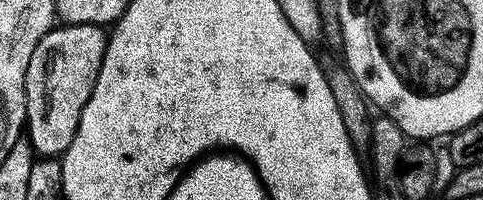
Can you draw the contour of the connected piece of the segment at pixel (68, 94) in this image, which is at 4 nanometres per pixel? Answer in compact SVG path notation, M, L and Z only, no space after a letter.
M60 25L34 49L30 73L26 73L28 119L26 138L37 156L55 160L74 145L80 118L94 91L98 73L108 48L109 32L104 27Z

